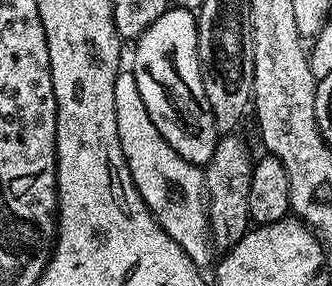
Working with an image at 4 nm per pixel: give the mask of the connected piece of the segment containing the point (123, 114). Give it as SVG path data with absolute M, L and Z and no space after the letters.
M122 71L115 79L115 123L119 127L119 143L123 147L131 179L143 203L147 203L151 215L155 215L159 227L163 227L163 231L167 231L167 235L171 235L171 239L187 251L196 265L205 267L215 257L213 240L209 238L205 174L202 166L192 165L183 159L183 155L179 155L179 151L175 151L175 147L159 135L159 127L155 127L155 123L151 123L151 115L147 115L147 106L143 103L143 95L139 95L132 71Z

